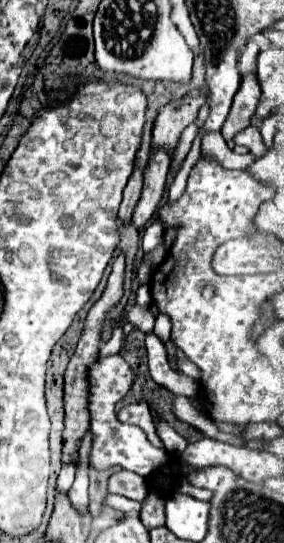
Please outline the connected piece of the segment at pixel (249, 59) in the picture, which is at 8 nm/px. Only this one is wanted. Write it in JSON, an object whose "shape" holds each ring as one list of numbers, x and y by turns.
{"shape":[[248,42,246,48,242,50,240,58,238,58,238,70,240,70,240,74,256,70,256,56,258,56,258,46,254,42]]}

